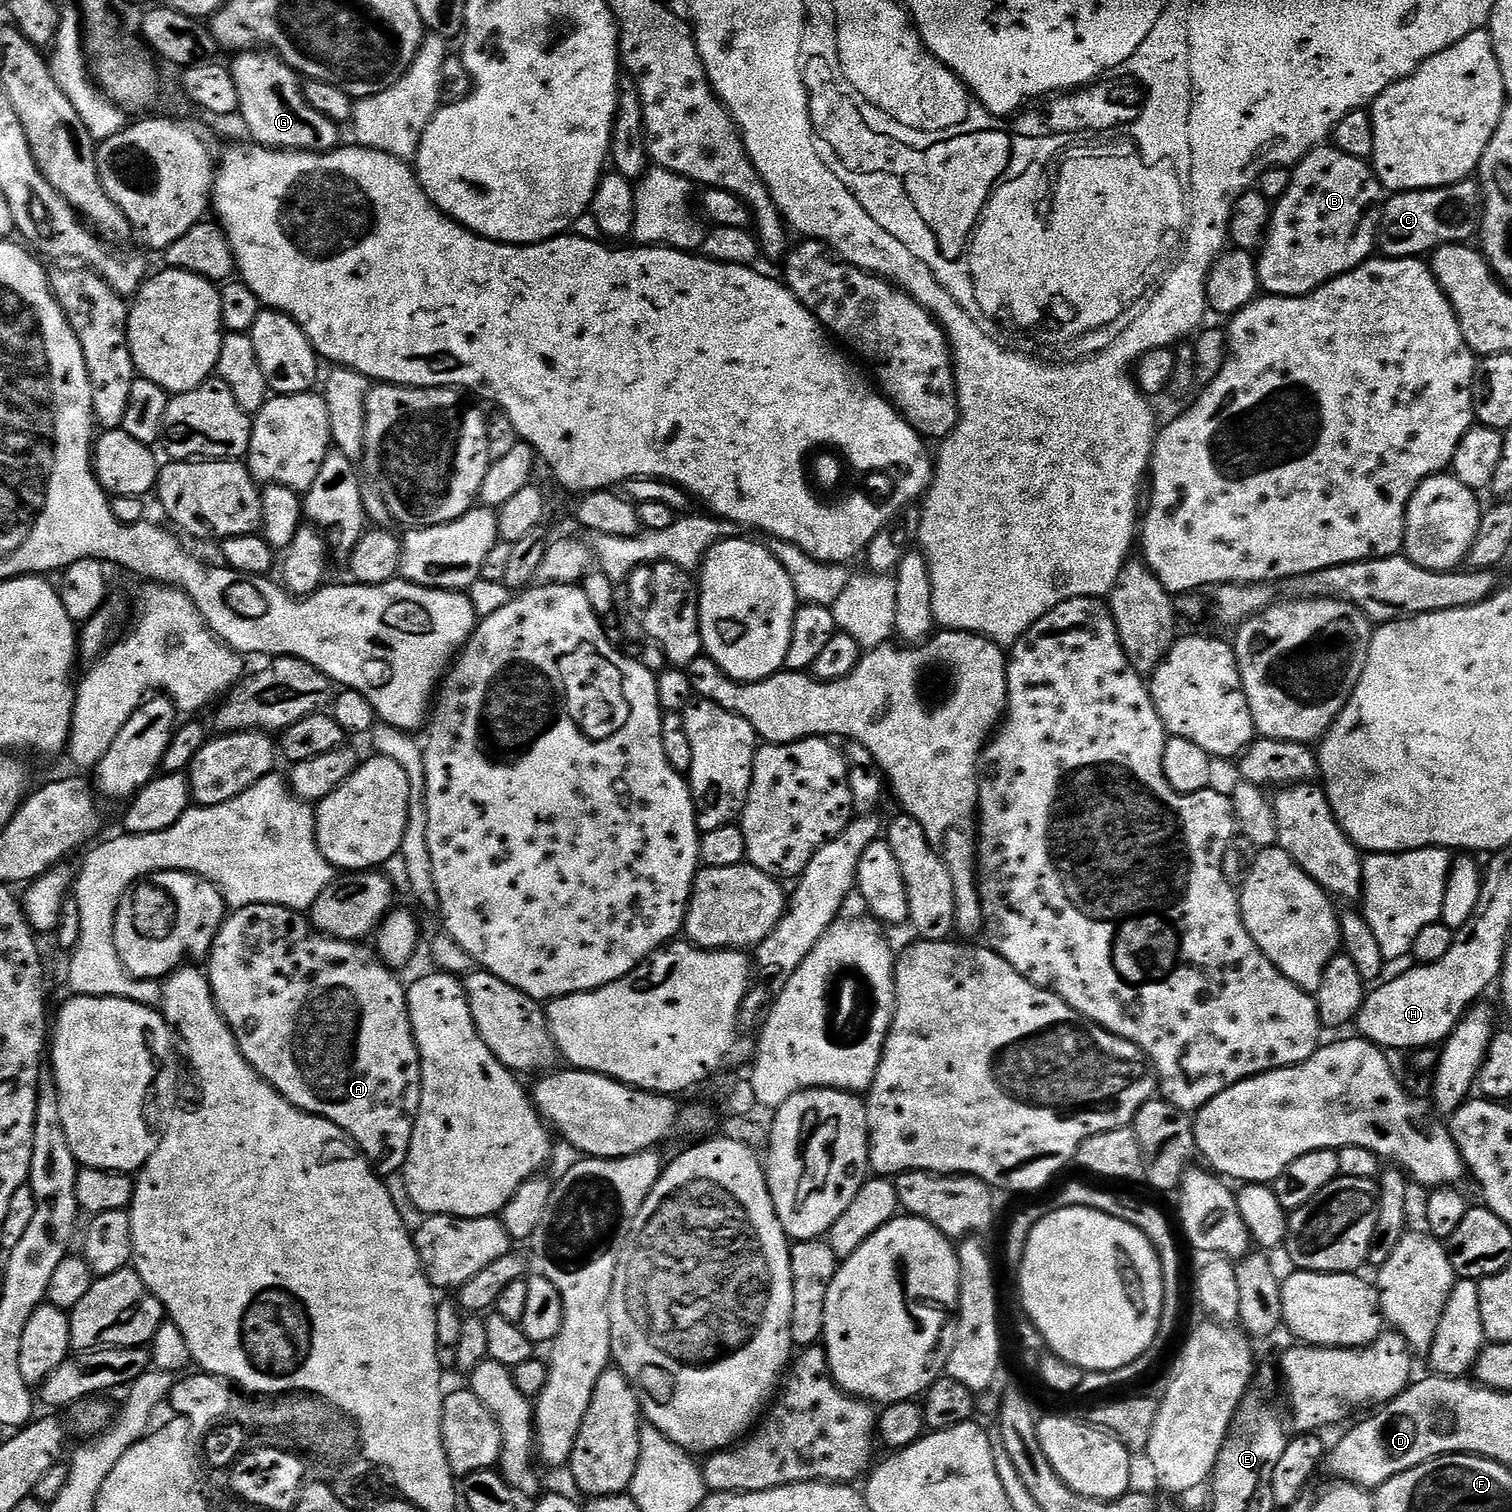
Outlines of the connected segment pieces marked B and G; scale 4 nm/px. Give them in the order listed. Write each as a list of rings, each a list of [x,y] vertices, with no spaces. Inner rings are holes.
[[[1321,146],[1312,152],[1307,152],[1299,164],[1291,169],[1292,181],[1286,190],[1286,194],[1282,194],[1282,198],[1275,201],[1272,210],[1272,220],[1268,224],[1268,231],[1264,234],[1264,242],[1258,249],[1256,256],[1256,273],[1260,279],[1261,289],[1265,293],[1274,296],[1307,296],[1316,288],[1321,288],[1328,280],[1340,276],[1343,272],[1352,272],[1365,260],[1373,255],[1376,248],[1376,234],[1380,223],[1380,213],[1382,211],[1382,189],[1380,181],[1376,178],[1376,173],[1372,171],[1371,163],[1359,160],[1358,158],[1350,158],[1350,154],[1342,154],[1336,148],[1331,146]]]
[[[249,50],[233,55],[230,60],[234,86],[238,86],[239,119],[244,119],[253,141],[263,144],[266,148],[278,148],[293,152],[331,152],[341,143],[341,129],[330,118],[318,114],[306,102],[301,77],[289,64],[285,64],[279,56],[267,50]]]

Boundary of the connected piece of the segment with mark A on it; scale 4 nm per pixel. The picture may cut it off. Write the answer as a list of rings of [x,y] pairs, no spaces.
[[[255,904],[235,909],[225,919],[214,938],[212,951],[206,957],[206,975],[212,987],[216,1008],[224,1015],[224,1020],[230,1026],[246,1062],[250,1062],[253,1070],[275,1092],[285,1096],[295,1108],[334,1122],[334,1126],[341,1128],[367,1156],[369,1164],[377,1173],[387,1178],[403,1169],[410,1150],[410,1138],[420,1109],[420,1055],[408,1017],[408,993],[405,985],[400,985],[400,980],[396,977],[399,975],[389,968],[371,947],[368,949],[363,948],[364,946],[355,940],[335,940],[333,936],[324,935],[312,925],[311,919],[303,911],[273,904]]]

